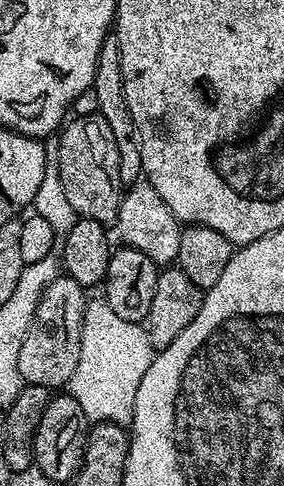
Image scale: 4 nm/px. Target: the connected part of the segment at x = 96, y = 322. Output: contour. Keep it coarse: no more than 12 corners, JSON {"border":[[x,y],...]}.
{"border":[[87,300],[68,386],[87,422],[129,426],[156,350]]}

